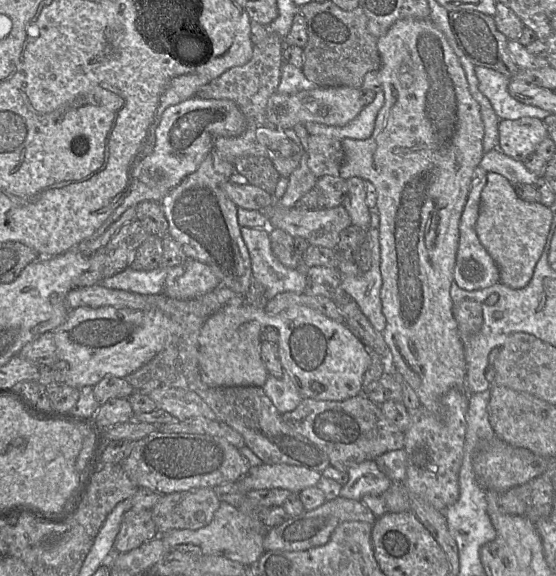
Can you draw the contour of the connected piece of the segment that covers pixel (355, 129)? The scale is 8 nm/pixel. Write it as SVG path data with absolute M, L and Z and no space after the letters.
M377 92L373 102L364 107L355 119L343 127L327 126L317 122L307 122L303 125L309 135L324 135L338 140L345 138L365 140L373 134L376 117L384 102L384 93Z

